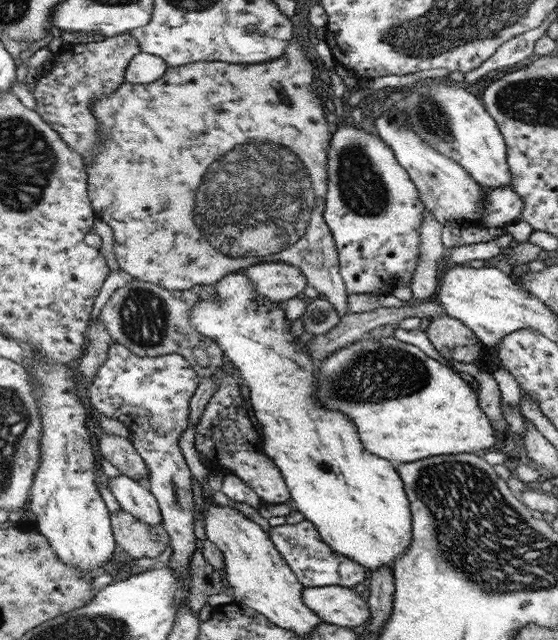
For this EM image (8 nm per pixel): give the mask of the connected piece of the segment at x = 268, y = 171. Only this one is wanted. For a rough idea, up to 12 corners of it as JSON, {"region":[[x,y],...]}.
{"region":[[295,36],[96,98],[88,195],[137,282],[265,262],[349,294]]}

